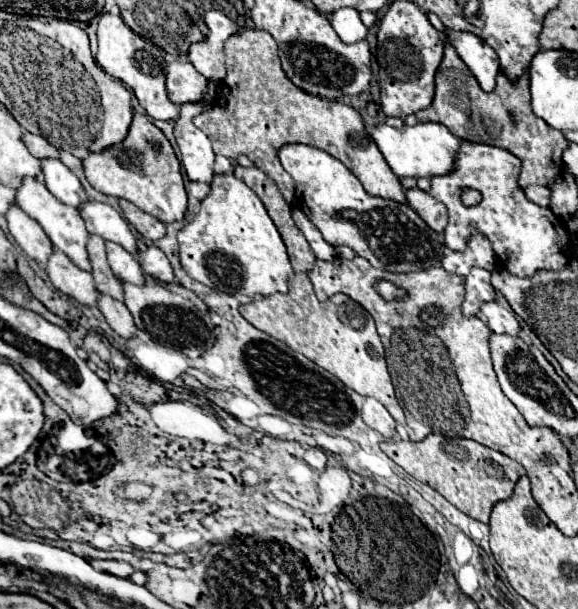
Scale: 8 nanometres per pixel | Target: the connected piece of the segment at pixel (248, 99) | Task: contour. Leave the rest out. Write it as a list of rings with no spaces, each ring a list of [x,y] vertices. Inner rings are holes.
[[[247,30],[243,34],[233,34],[225,42],[225,54],[227,76],[223,80],[221,98],[207,114],[193,118],[193,124],[209,136],[215,154],[227,156],[231,160],[235,160],[239,154],[245,154],[277,182],[285,200],[293,204],[295,184],[291,182],[291,176],[281,170],[277,150],[285,144],[301,142],[325,150],[327,154],[343,162],[359,178],[369,196],[381,196],[401,204],[407,202],[399,178],[391,172],[377,144],[367,134],[359,112],[341,102],[309,96],[301,88],[297,88],[281,68],[277,42],[271,38],[269,32]]]

